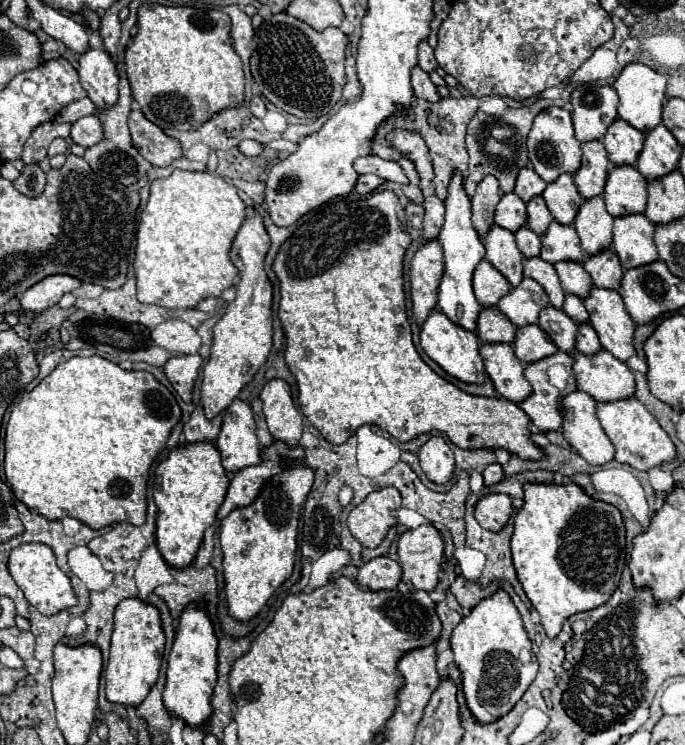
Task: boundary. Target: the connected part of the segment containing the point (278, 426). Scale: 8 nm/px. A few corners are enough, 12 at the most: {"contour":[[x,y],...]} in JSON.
{"contour":[[270,380],[260,394],[274,440],[298,446],[302,416],[290,386]]}

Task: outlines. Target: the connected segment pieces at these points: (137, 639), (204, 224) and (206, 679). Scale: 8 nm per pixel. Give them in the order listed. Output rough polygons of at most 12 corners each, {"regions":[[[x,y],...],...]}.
{"regions":[[[126,598],[114,614],[106,700],[138,706],[164,654],[158,610]],[[216,174],[150,184],[138,300],[174,310],[236,297],[244,220]],[[204,604],[178,622],[162,702],[200,726],[212,714],[218,640]]]}

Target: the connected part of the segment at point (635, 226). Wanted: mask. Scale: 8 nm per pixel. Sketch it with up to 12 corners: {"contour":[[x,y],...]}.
{"contour":[[642,214],[614,220],[624,270],[658,260],[656,226]]}

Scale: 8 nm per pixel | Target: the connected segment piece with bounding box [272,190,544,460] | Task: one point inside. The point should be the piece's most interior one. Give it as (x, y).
(342, 306)

